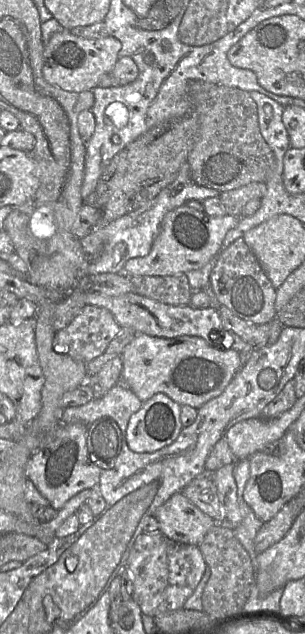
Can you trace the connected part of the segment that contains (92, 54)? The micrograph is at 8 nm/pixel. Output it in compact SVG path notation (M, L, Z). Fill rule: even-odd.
M68 30L53 34L44 45L43 76L45 80L69 92L82 92L98 87L100 78L111 74L118 61L121 42L112 36L100 39L86 39L73 35Z

